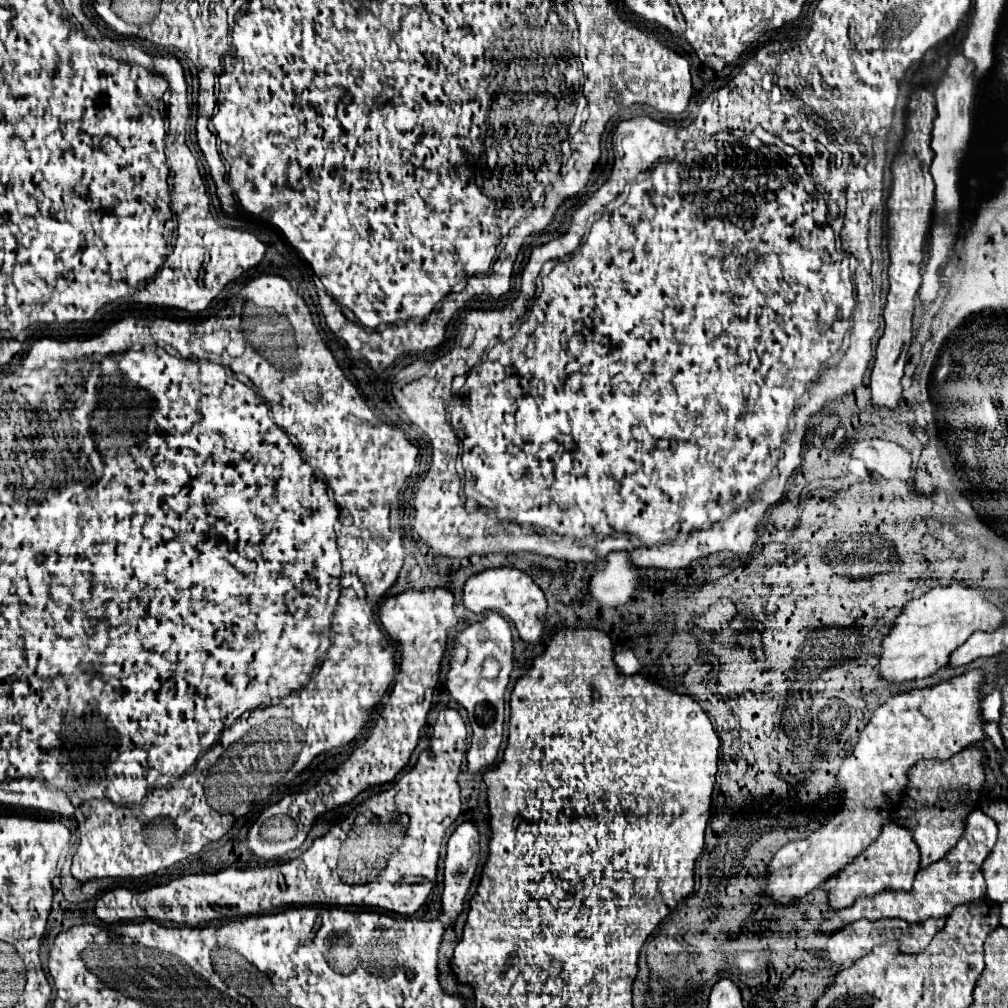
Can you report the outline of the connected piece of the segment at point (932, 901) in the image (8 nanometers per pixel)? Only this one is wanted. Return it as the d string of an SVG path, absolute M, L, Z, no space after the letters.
M981 809L971 811L965 821L965 835L959 843L941 859L929 867L919 869L917 881L909 893L879 893L875 897L859 897L851 907L841 909L839 913L831 913L827 921L821 923L821 931L837 931L843 929L847 923L853 923L861 917L865 919L905 919L909 923L925 921L925 919L939 919L951 915L957 905L977 901L985 897L985 879L981 873L981 863L991 853L997 841L997 825L995 821L985 815Z

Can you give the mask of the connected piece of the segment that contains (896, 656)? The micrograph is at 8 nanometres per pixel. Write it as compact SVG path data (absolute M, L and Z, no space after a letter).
M953 583L953 585L935 587L929 593L925 593L923 597L913 599L903 607L901 615L895 619L895 625L893 625L891 633L883 639L883 653L881 653L881 675L883 675L883 679L887 679L893 685L899 685L903 681L915 681L915 679L929 677L937 669L941 669L949 663L951 653L963 641L967 641L973 631L993 631L993 629L997 629L1005 623L1005 611L1001 609L1001 605L993 605L985 597L967 599L969 591L987 593L985 587L977 587L975 583Z

